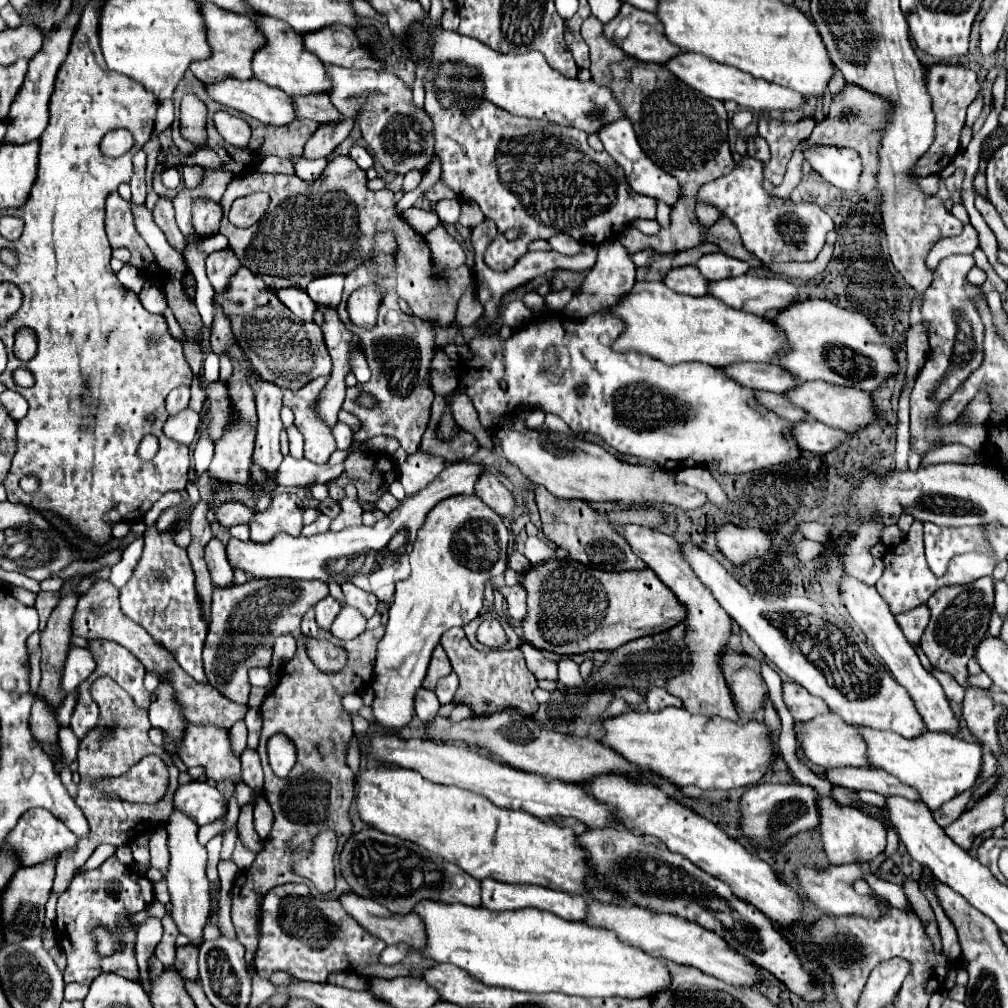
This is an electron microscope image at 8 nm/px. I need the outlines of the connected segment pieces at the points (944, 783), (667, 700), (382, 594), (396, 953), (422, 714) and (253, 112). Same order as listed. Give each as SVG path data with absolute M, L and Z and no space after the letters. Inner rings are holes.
M857 728L869 744L869 762L873 768L883 768L897 776L903 784L909 784L921 792L929 810L937 810L941 804L971 790L981 774L983 750L977 742L965 742L957 736L923 732L913 740L905 740L893 732L879 732L871 728Z
M647 686L645 698L647 698L647 706L651 710L653 710L653 706L681 706L679 698L669 696L669 692L665 692L665 688L657 688L657 686Z
M477 464L447 466L421 492L401 500L393 512L389 512L383 520L377 520L377 524L373 526L353 526L353 528L343 528L341 532L325 532L309 538L307 536L293 538L289 534L279 534L267 544L259 544L253 540L247 540L247 542L229 540L227 544L229 564L233 568L243 568L253 578L301 578L301 580L323 580L323 582L339 582L339 584L345 580L355 580L355 586L359 586L361 590L373 592L379 600L391 602L395 584L405 576L409 576L411 572L409 568L409 552L413 548L411 536L415 536L417 540L417 530L423 526L427 512L445 498L459 496L459 494L471 496L473 484L477 482L477 476L483 470L485 468ZM397 534L403 534L409 538L405 538L405 544L401 544L397 550L391 550L389 542ZM339 558L345 558L349 562L347 572L341 576L329 570L331 562Z
M407 944L387 946L387 948L381 952L379 962L381 962L381 964L385 964L385 966L393 966L393 964L401 962L401 960L407 956L407 950L409 950L409 948L411 948L411 946L407 946Z
M421 688L417 692L417 700L415 700L415 712L417 712L417 718L419 722L425 726L429 722L433 722L433 718L437 716L437 710L439 710L439 700L435 696L435 692L429 692L425 688Z
M223 80L221 84L207 86L207 92L211 98L215 98L219 104L233 108L237 112L243 112L263 124L273 124L273 126L287 126L291 124L297 114L293 108L293 98L287 96L283 90L277 90L273 86L263 84L261 80Z

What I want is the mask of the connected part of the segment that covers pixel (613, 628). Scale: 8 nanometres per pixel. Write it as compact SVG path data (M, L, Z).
M549 558L525 570L521 586L527 592L527 614L523 618L523 638L531 646L561 656L615 650L641 636L665 632L685 620L681 604L655 572L627 570L605 572L589 568L571 558Z

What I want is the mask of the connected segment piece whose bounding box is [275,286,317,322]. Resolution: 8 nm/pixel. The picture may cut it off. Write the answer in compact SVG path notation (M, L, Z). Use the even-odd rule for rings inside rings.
M285 286L277 288L275 296L303 322L313 322L313 312L317 310L315 302L309 300L307 292L301 286Z

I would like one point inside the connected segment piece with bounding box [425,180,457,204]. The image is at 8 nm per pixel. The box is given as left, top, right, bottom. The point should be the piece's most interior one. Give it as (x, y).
(439, 191)

